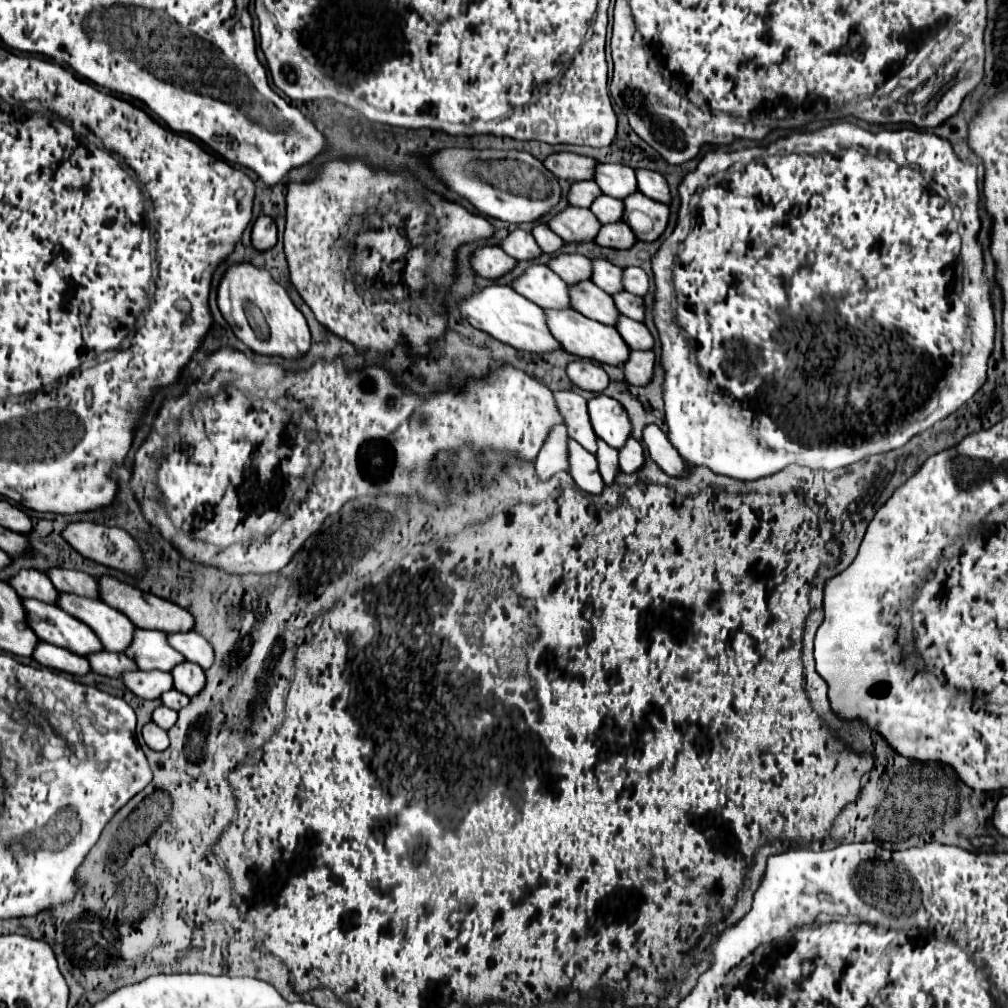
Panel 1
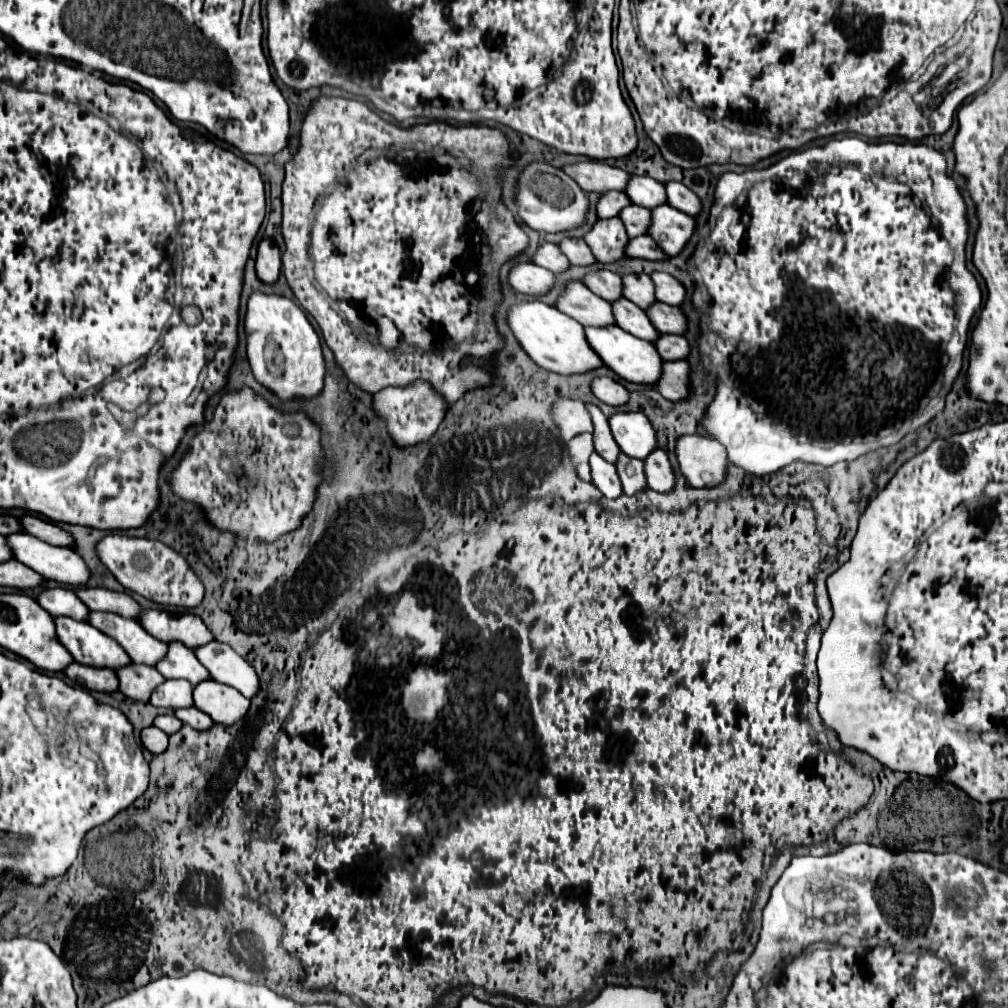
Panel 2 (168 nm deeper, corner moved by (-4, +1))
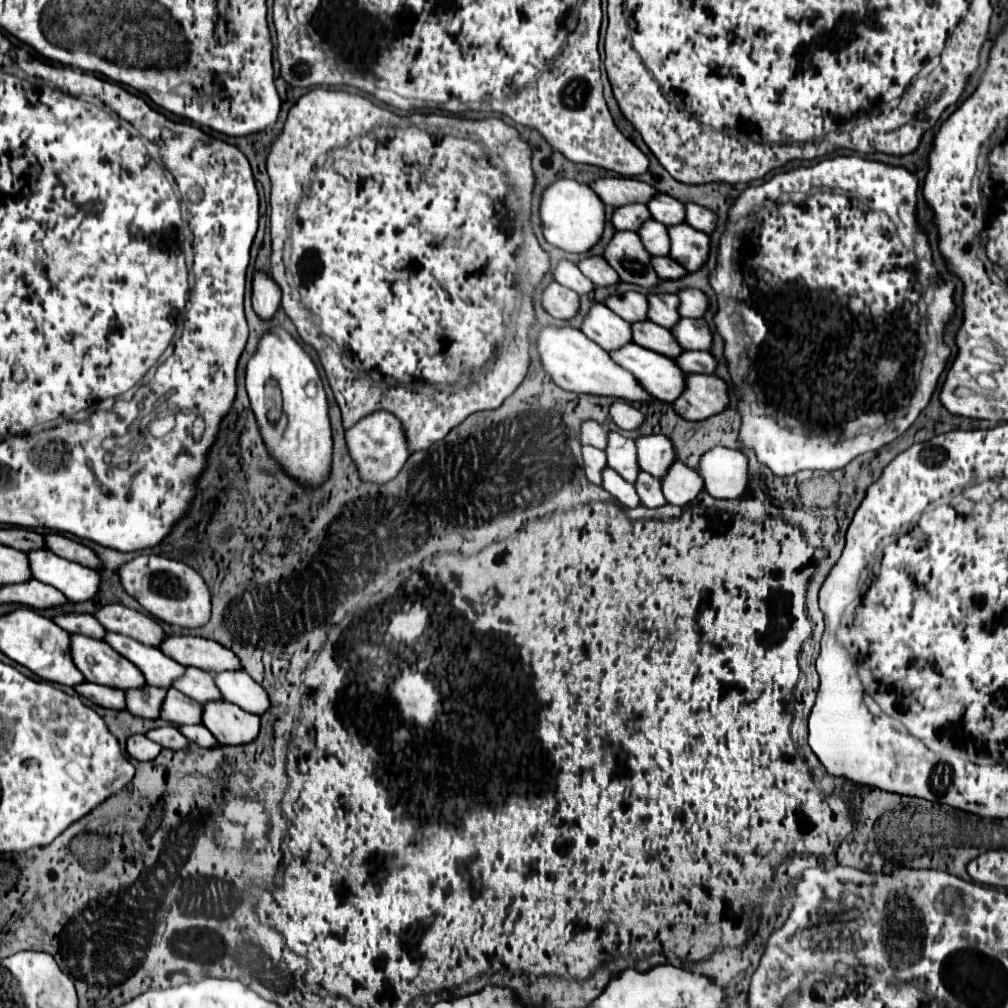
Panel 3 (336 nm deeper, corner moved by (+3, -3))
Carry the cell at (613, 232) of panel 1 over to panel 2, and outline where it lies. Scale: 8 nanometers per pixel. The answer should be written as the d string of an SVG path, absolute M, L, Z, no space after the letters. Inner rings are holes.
M646 234L630 238L628 244L626 244L626 254L630 258L644 258L644 260L662 260L662 258L666 258L666 254L658 248L658 244Z

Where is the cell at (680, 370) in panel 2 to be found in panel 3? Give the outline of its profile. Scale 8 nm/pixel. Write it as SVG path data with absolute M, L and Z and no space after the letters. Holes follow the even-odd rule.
M687 374L683 394L673 402L679 416L687 420L705 420L729 406L725 380L707 374Z

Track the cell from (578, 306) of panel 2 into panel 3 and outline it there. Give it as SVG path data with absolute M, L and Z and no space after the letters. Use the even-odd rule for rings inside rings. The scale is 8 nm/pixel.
M595 304L581 326L583 334L597 342L603 350L613 352L621 346L633 342L631 324L625 322L621 316L613 314L605 304Z

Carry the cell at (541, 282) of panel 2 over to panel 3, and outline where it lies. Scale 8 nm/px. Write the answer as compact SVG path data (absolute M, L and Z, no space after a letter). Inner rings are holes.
M553 282L543 290L543 306L557 320L571 320L577 316L581 300L577 292Z

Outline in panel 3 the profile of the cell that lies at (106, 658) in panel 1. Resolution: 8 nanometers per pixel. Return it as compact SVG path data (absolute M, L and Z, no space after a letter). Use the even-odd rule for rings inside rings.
M147 684L141 690L127 690L125 694L127 694L127 710L131 714L137 714L149 720L157 720L161 712L161 702L165 700L167 690Z

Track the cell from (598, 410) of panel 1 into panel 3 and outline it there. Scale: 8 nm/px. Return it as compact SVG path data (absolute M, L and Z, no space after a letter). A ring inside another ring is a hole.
M643 436L635 440L637 444L637 456L641 470L649 472L655 478L663 478L665 470L673 466L673 460L677 460L677 454L673 450L673 440L665 436Z

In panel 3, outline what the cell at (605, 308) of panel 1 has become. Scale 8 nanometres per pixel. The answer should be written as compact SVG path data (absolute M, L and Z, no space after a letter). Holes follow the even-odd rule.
M635 322L631 326L633 326L635 344L669 358L677 358L677 354L681 354L683 348L677 342L677 338L673 338L671 330L657 326L655 322Z

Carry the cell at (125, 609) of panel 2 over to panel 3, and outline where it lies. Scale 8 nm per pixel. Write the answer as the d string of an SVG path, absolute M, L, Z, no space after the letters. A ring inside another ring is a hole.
M109 604L103 606L95 618L109 630L109 632L117 632L117 634L125 634L137 642L143 642L147 646L159 648L161 646L161 638L167 638L167 634L163 632L163 628L151 618L145 616L137 610L131 610L127 606L121 604Z

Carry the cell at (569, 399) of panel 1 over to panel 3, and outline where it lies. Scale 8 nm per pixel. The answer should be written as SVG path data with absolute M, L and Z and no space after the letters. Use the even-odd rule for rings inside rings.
M609 432L609 444L607 444L607 462L613 470L617 470L627 482L635 482L637 474L641 472L639 462L637 462L637 446L633 440Z

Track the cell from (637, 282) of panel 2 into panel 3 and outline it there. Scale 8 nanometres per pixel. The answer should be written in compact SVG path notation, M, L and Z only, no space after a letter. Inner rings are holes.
M649 294L649 320L665 326L665 328L673 328L681 316L679 316L679 298L675 294Z

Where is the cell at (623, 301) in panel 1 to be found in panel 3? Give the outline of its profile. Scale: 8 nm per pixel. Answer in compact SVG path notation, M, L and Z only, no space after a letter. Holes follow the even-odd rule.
M681 318L681 322L671 330L683 350L711 350L713 334L705 320Z

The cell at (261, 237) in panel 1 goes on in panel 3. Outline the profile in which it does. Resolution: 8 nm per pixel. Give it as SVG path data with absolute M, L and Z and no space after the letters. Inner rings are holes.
M255 272L253 278L253 310L261 320L271 320L281 304L279 286L263 272Z

